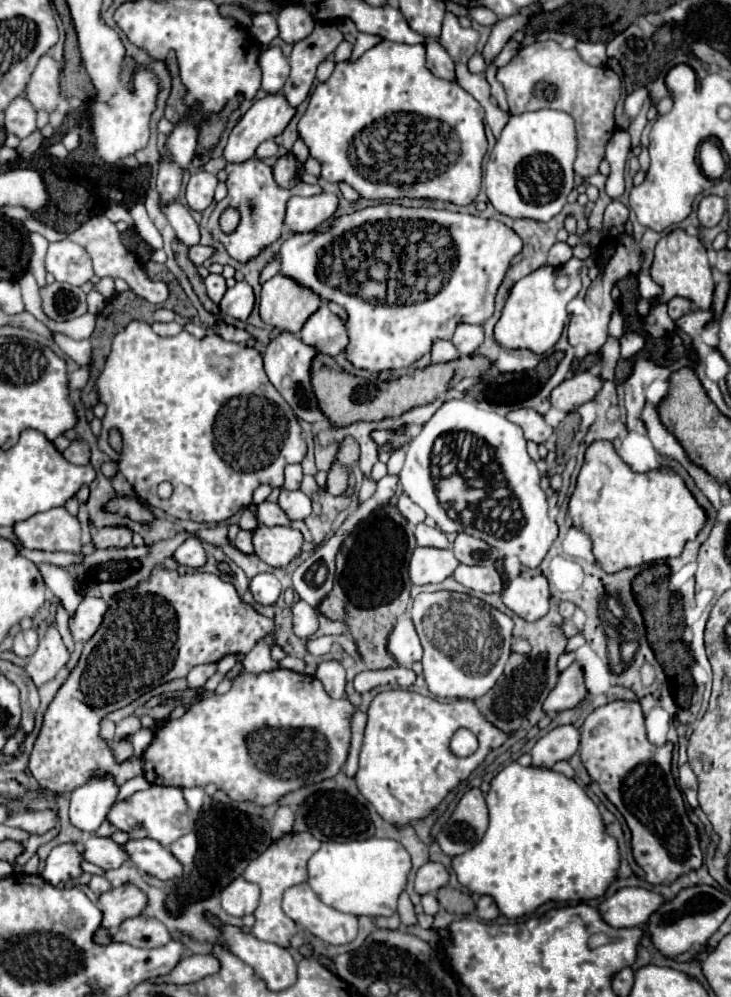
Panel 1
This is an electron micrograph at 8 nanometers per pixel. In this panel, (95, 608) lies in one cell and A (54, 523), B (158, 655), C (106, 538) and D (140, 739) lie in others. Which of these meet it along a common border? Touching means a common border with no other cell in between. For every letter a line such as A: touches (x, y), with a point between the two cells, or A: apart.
A: apart
B: touches (99, 625)
C: apart
D: apart

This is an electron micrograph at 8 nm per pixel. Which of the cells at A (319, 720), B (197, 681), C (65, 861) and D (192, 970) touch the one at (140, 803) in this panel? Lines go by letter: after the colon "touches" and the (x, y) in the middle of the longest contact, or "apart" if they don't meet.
A: touches (168, 785)
B: apart
C: apart
D: apart

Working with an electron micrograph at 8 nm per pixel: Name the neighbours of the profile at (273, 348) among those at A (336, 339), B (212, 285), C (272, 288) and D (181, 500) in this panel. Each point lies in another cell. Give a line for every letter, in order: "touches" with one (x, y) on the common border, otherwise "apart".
A: touches (306, 343)
B: apart
C: touches (289, 332)
D: touches (276, 388)

